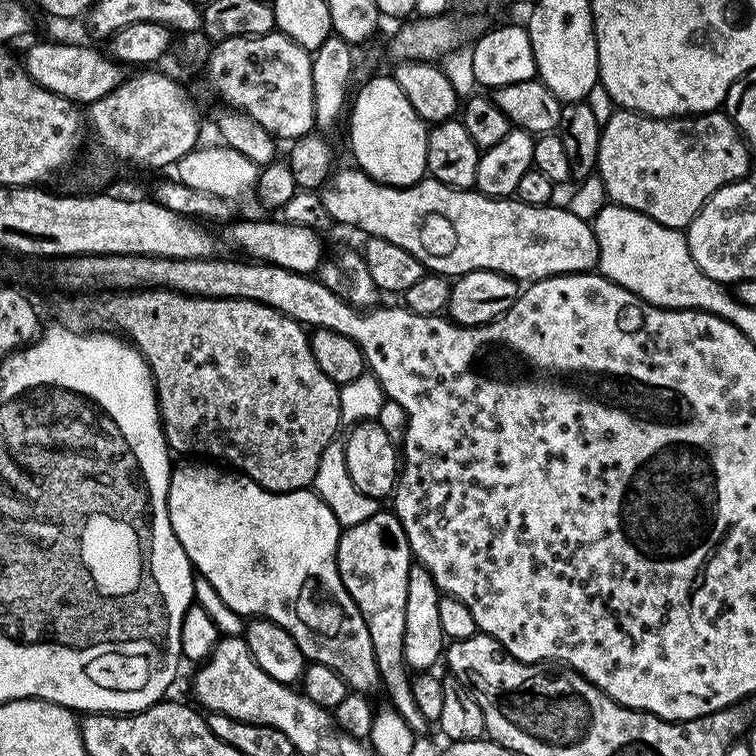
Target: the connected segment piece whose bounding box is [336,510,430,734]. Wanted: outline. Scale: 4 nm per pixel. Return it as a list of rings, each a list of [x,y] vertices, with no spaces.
[[[395,511],[376,512],[374,518],[366,518],[366,522],[358,522],[358,526],[350,526],[340,533],[336,551],[338,574],[350,598],[354,598],[366,622],[366,630],[370,630],[370,642],[374,642],[380,682],[383,691],[388,691],[387,703],[395,708],[406,722],[406,726],[410,726],[417,734],[423,734],[430,728],[430,721],[418,710],[418,704],[414,702],[410,672],[404,663],[406,578],[413,563],[414,557],[408,545],[406,530],[396,517]]]

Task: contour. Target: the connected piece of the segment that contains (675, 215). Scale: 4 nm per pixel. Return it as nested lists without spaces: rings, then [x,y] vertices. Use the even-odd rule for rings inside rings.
[[[631,110],[613,111],[600,130],[596,172],[607,192],[607,199],[623,208],[638,210],[667,228],[687,229],[688,223],[704,209],[704,203],[722,186],[734,184],[749,175],[751,166],[748,141],[737,130],[727,112],[702,112],[698,116],[661,118],[643,116]]]

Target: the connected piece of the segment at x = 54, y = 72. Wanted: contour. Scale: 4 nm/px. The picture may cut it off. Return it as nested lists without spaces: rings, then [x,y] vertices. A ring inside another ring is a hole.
[[[32,44],[22,52],[24,69],[46,90],[58,94],[76,106],[87,106],[106,98],[126,79],[125,65],[88,44]]]

